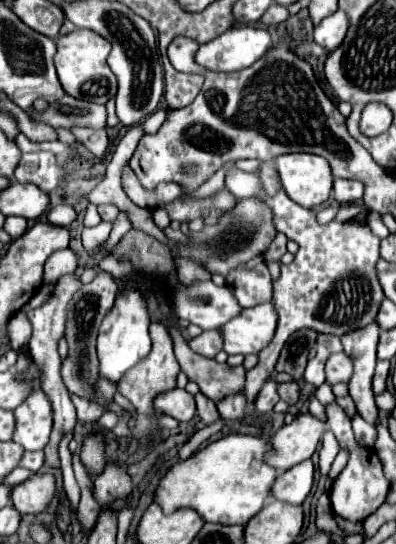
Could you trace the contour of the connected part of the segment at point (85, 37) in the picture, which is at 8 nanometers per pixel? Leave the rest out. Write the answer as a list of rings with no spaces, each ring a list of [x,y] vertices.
[[[74,30],[66,36],[60,36],[56,40],[56,46],[58,46],[58,52],[56,52],[54,64],[58,70],[58,78],[64,86],[64,92],[68,96],[80,98],[84,102],[96,102],[96,104],[106,104],[110,98],[116,96],[118,84],[116,84],[116,76],[106,64],[110,46],[104,36],[92,30]]]

